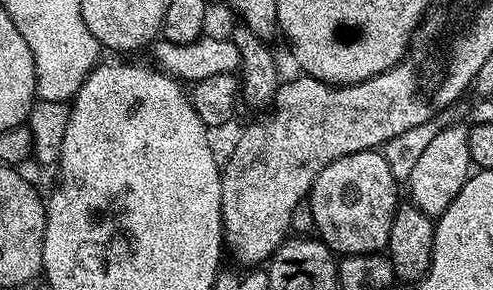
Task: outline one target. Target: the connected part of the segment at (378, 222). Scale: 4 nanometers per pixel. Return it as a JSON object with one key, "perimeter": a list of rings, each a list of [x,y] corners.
{"perimeter":[[[378,149],[353,152],[344,158],[335,158],[317,176],[311,185],[309,201],[313,208],[313,220],[318,237],[336,255],[373,254],[377,248],[386,247],[393,208],[400,205],[400,183],[392,179],[389,164]]]}

